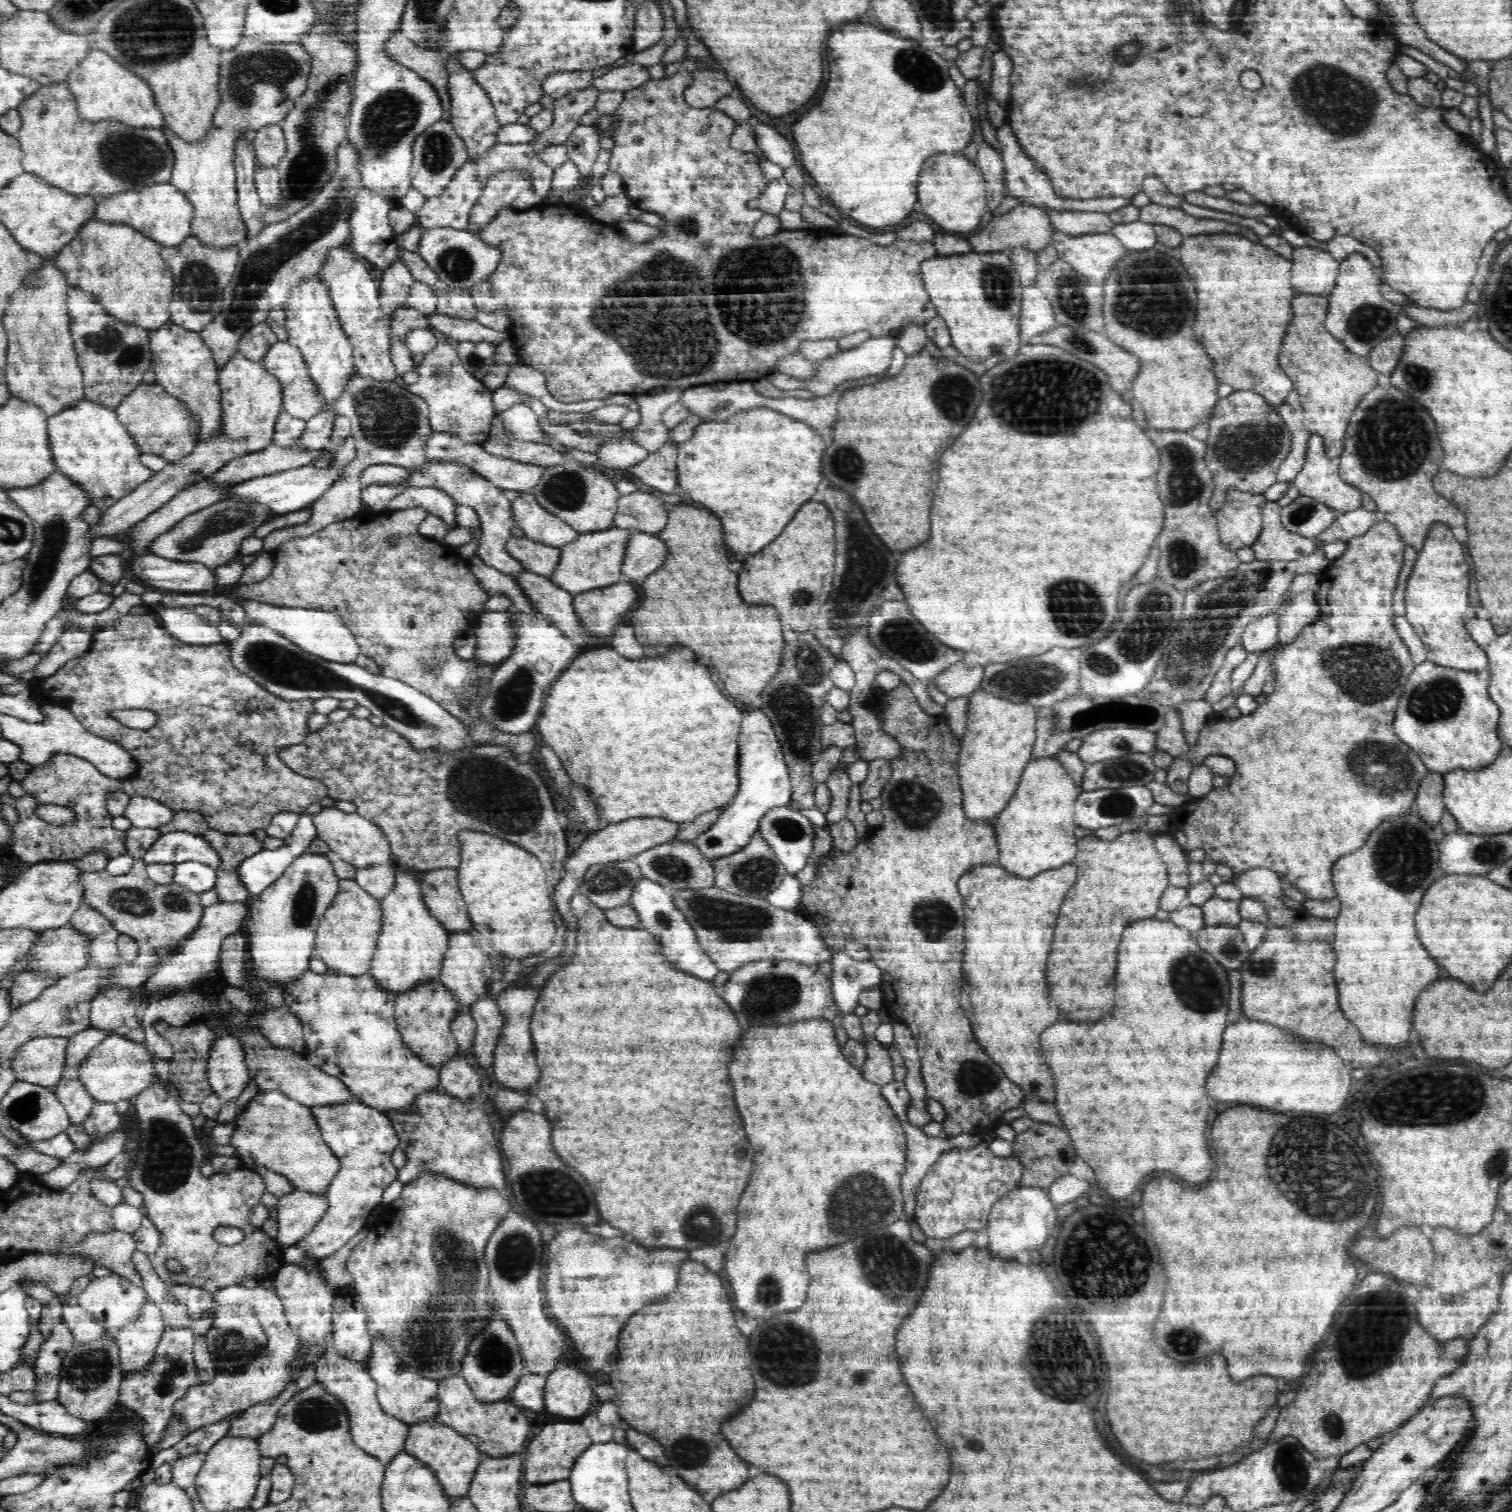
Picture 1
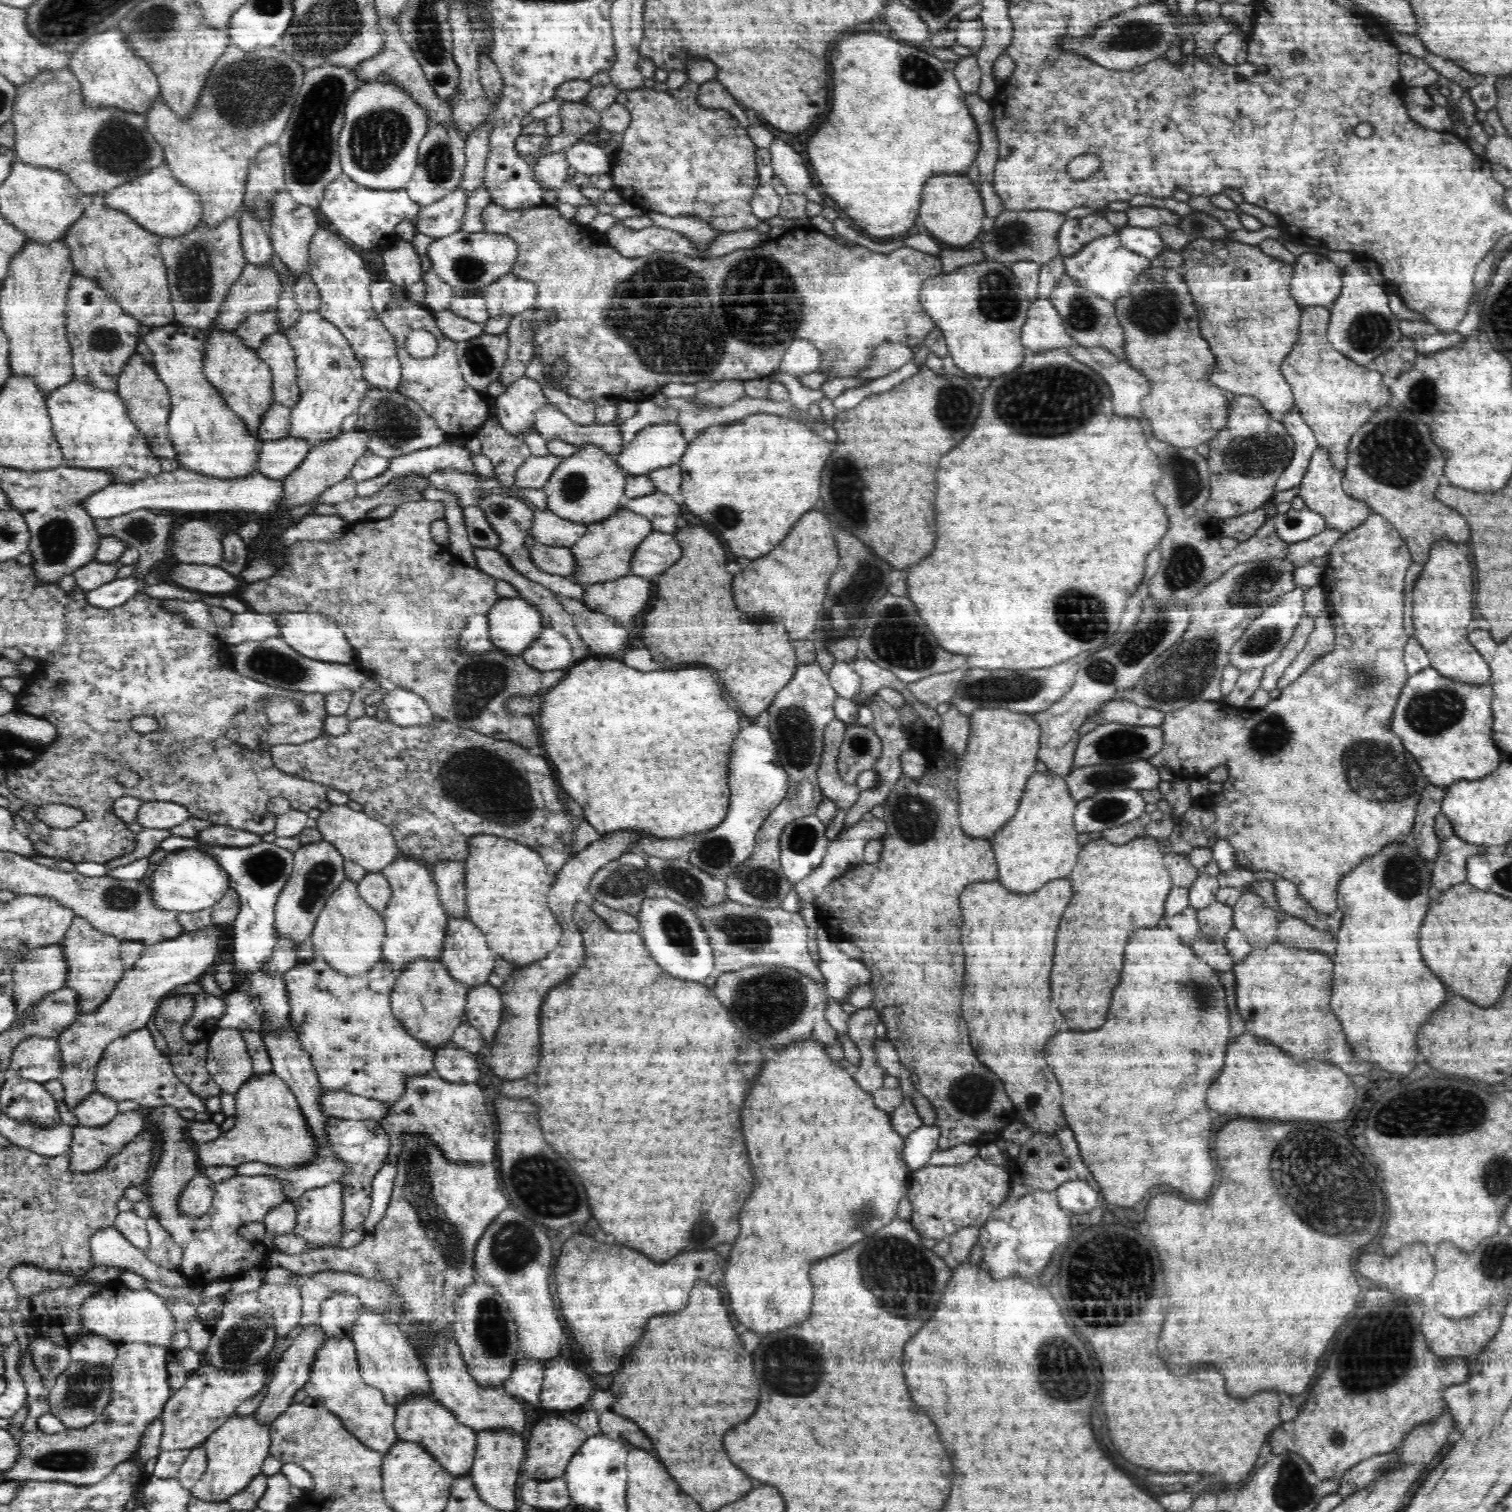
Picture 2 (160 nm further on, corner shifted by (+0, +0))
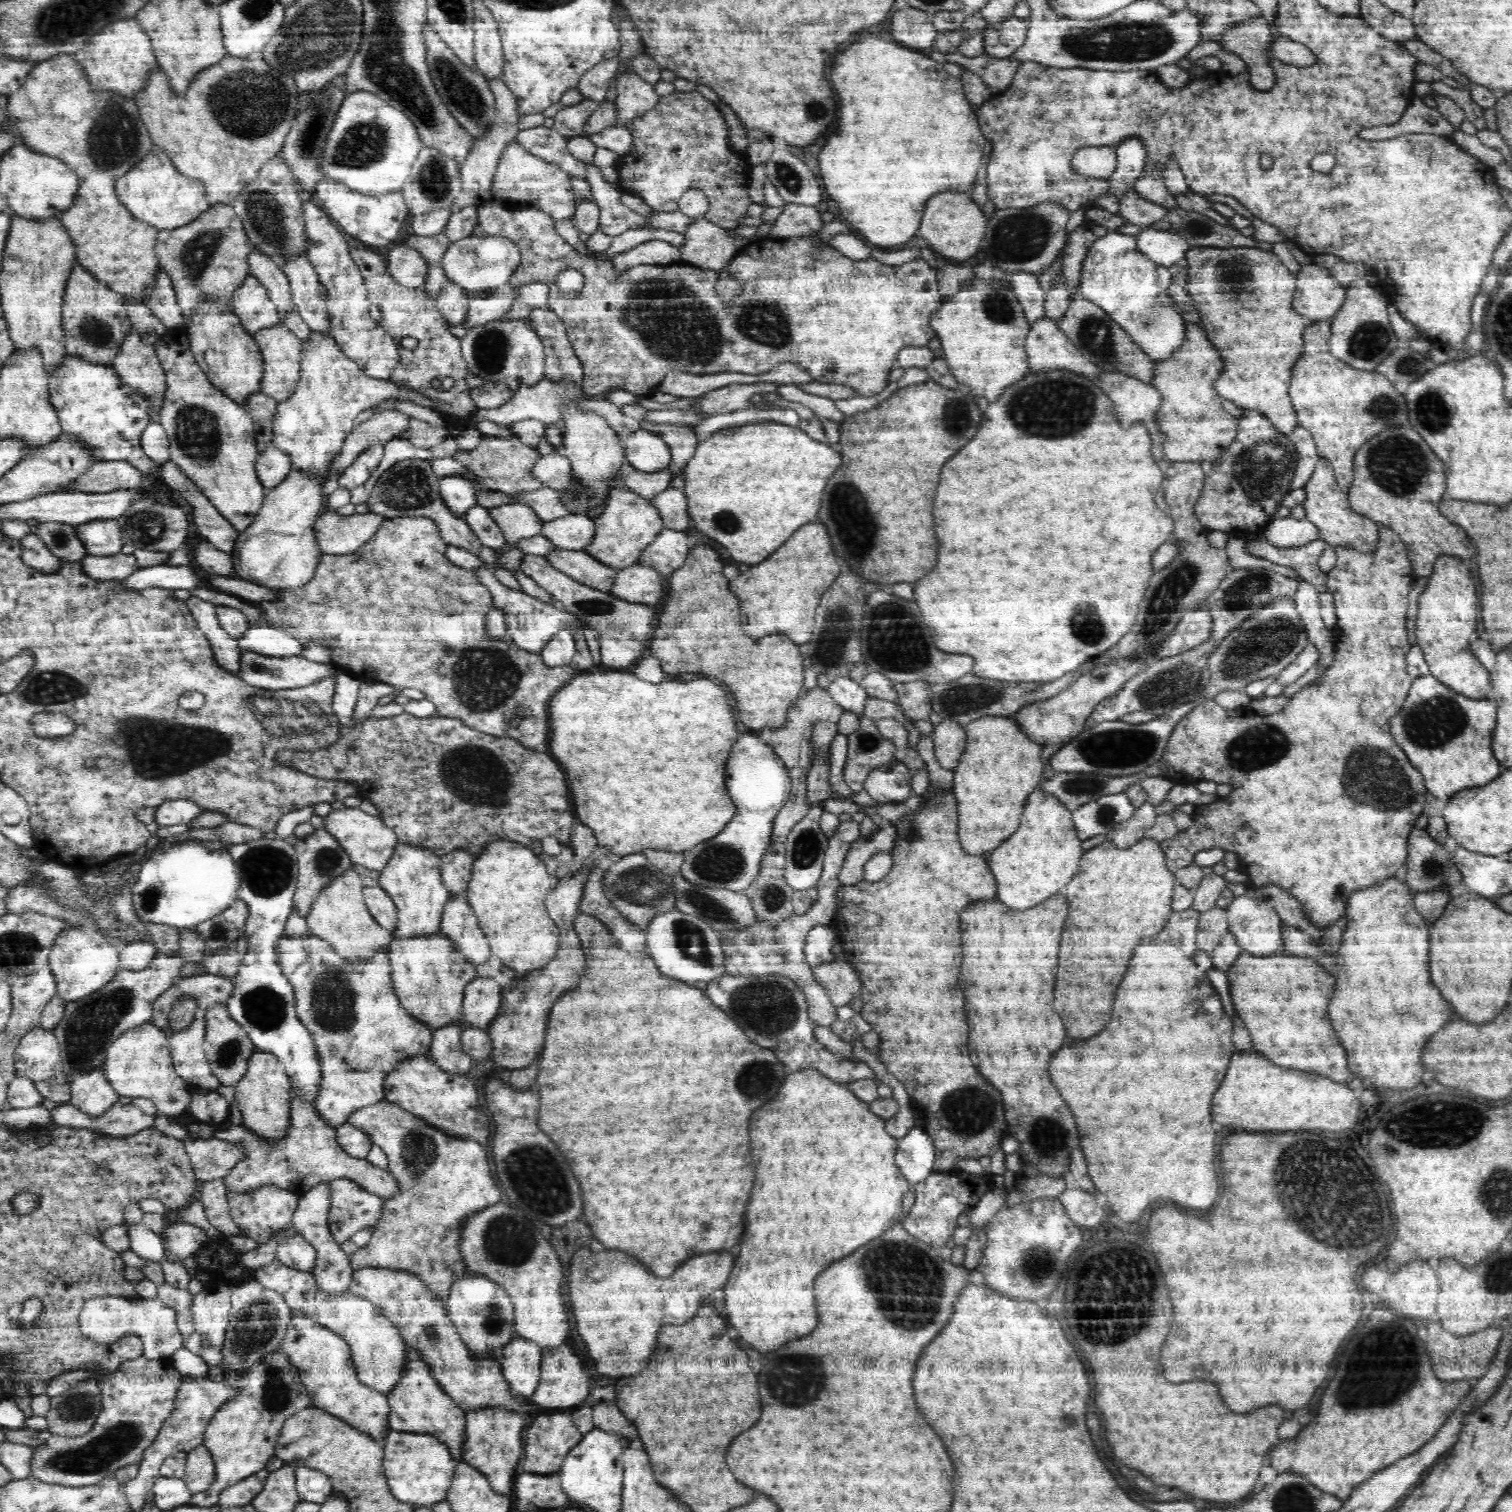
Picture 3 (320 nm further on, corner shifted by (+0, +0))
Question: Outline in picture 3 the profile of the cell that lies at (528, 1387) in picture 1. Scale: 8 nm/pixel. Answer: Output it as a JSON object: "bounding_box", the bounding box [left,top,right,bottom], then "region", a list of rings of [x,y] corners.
{"bounding_box":[496,1336,542,1400],"region":[[[515,1336],[496,1359],[510,1385],[510,1392],[522,1400],[530,1398],[541,1379],[542,1347]]]}

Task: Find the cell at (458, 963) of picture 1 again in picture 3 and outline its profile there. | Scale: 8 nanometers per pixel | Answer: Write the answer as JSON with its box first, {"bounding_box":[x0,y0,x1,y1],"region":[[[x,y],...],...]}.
{"bounding_box":[440,894,494,966],"region":[[[466,894],[456,898],[450,896],[445,902],[440,932],[457,947],[457,954],[471,966],[494,962],[491,952],[488,952],[490,948],[485,932],[480,928]]]}

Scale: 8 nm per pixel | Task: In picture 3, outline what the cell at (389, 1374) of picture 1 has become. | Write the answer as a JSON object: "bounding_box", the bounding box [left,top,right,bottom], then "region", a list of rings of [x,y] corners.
{"bounding_box":[252,1259,408,1394],"region":[[[278,1259],[257,1268],[252,1273],[253,1278],[262,1284],[262,1286],[278,1292],[279,1295],[282,1295],[282,1298],[286,1299],[286,1302],[292,1309],[293,1315],[308,1315],[313,1322],[332,1329],[333,1332],[340,1335],[350,1345],[351,1357],[354,1366],[357,1368],[357,1377],[362,1381],[362,1384],[372,1387],[380,1393],[388,1394],[404,1378],[406,1356],[408,1356],[405,1339],[401,1336],[398,1328],[390,1320],[387,1320],[386,1316],[381,1313],[381,1310],[375,1304],[360,1296],[356,1296],[350,1290],[340,1294],[326,1295],[324,1291],[318,1289],[316,1277],[311,1272],[302,1272],[298,1269],[290,1268],[282,1264]]]}

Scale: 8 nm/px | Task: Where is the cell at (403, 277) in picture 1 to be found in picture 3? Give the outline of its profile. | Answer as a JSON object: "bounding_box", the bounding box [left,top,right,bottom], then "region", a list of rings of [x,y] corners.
{"bounding_box":[387,243,428,290],"region":[[[406,243],[389,251],[387,269],[398,284],[419,290],[424,287],[428,272],[426,259]]]}

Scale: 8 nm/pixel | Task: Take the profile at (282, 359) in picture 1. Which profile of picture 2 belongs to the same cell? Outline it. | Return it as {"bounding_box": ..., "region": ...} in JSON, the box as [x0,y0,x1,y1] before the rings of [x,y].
{"bounding_box":[256,333,301,409],"region":[[[286,333],[270,335],[256,351],[272,371],[273,400],[289,409],[296,407],[300,402],[301,389],[296,382],[296,355]]]}

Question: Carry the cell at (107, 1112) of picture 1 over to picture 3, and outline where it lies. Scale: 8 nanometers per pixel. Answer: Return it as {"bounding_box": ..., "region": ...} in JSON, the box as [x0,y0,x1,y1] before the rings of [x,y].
{"bounding_box":[68,1068,119,1119],"region":[[[103,1068],[89,1072],[88,1075],[79,1075],[74,1079],[68,1079],[71,1099],[69,1103],[76,1111],[94,1119],[100,1119],[113,1110],[119,1103],[114,1088],[104,1079]]]}

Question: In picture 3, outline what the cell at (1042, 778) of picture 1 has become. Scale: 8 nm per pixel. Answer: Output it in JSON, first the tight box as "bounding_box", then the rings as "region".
{"bounding_box":[988,785,1085,909],"region":[[[1040,785],[1036,786],[1034,794],[1030,794],[1026,802],[1018,828],[998,845],[998,848],[988,854],[989,867],[997,881],[996,899],[1009,905],[1009,908],[1026,909],[1032,904],[1035,906],[1039,901],[1046,900],[1048,896],[1054,896],[1074,878],[1074,872],[1078,872],[1078,866],[1085,852],[1080,844],[1082,841],[1077,836],[1072,809],[1062,804],[1053,793],[1044,791]]]}

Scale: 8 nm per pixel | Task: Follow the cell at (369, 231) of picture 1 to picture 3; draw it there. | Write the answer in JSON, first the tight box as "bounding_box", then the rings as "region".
{"bounding_box":[313,178,411,246],"region":[[[325,178],[317,184],[314,190],[313,196],[316,198],[316,202],[327,212],[333,223],[344,233],[358,238],[368,246],[386,246],[392,242],[400,234],[406,218],[411,216],[401,191],[368,196],[352,192],[345,184]]]}

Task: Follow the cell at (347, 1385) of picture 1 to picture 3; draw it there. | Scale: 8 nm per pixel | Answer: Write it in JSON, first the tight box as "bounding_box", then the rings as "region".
{"bounding_box":[282,1314,390,1442],"region":[[[304,1314],[293,1315],[282,1341],[282,1352],[300,1371],[302,1384],[316,1407],[342,1419],[376,1442],[390,1432],[387,1395],[362,1384],[351,1357],[350,1345],[332,1329],[317,1324]]]}

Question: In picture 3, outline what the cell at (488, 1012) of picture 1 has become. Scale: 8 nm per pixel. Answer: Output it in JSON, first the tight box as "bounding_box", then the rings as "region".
{"bounding_box":[462,975,502,1030],"region":[[[477,975],[465,988],[462,1018],[467,1026],[486,1030],[497,1018],[502,1002],[502,987],[494,977]]]}

